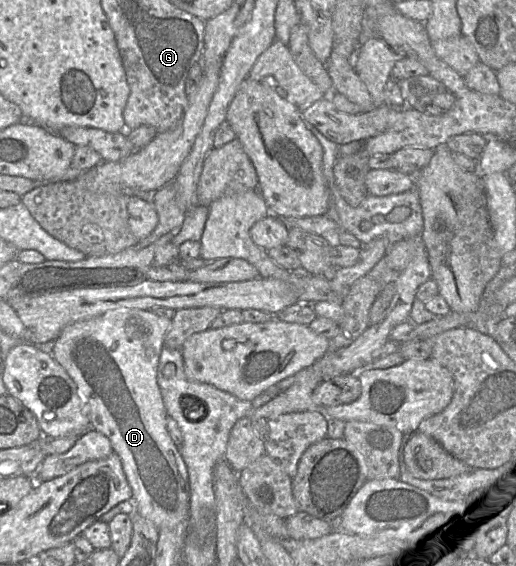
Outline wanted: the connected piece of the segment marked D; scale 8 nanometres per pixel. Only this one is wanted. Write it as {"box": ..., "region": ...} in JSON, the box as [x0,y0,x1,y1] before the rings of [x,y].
{"box":[51,308,188,529],"region":[[[119,308],[65,327],[54,340],[51,355],[75,382],[88,411],[90,426],[108,438],[121,459],[132,490],[135,511],[158,529],[174,528],[188,517],[188,471],[167,430],[167,411],[157,383],[159,356],[172,320],[149,310]]]}

